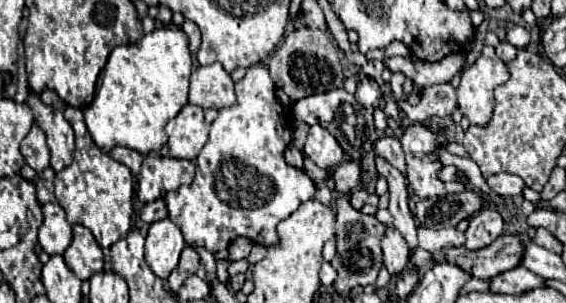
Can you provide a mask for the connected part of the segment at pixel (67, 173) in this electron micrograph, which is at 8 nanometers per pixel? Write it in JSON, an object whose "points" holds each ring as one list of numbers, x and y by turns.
{"points":[[66,108,64,118,72,124,75,134,74,162,56,172,56,200,66,210,70,224,86,226,94,234,100,248,112,246,130,230,134,176,128,166,116,162,92,142,80,108]]}

